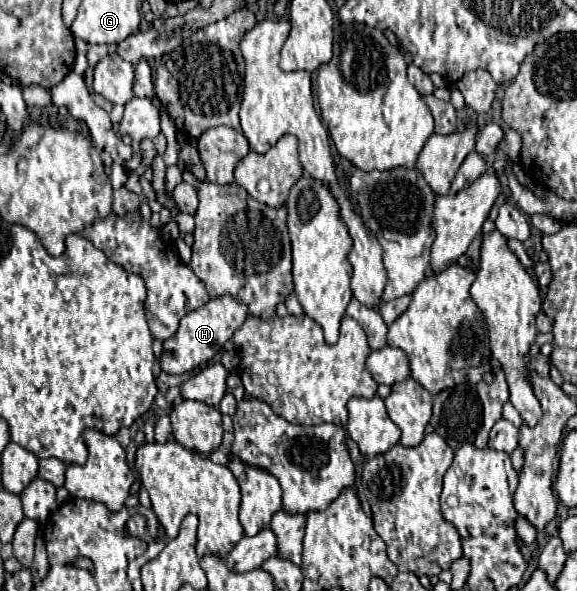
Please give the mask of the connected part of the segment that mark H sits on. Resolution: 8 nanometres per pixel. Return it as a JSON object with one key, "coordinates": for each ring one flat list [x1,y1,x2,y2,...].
{"coordinates":[[229,294,209,300,205,306,189,312,187,316,183,316,177,334,163,342,163,352,159,356,161,370,167,374,185,374,195,366,209,362,215,354,221,352,225,342,233,338,233,332,245,322,245,318,247,318,245,304,239,304]]}

